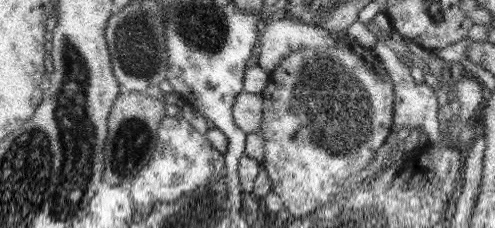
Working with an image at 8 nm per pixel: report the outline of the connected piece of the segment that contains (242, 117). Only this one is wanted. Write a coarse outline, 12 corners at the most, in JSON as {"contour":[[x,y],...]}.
{"contour":[[240,92],[233,118],[244,133],[263,120],[261,94]]}

